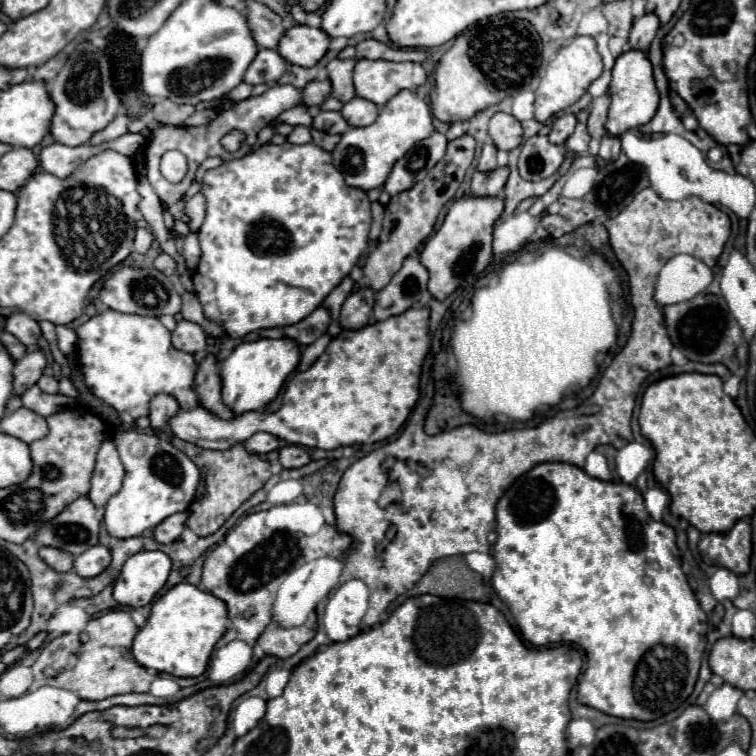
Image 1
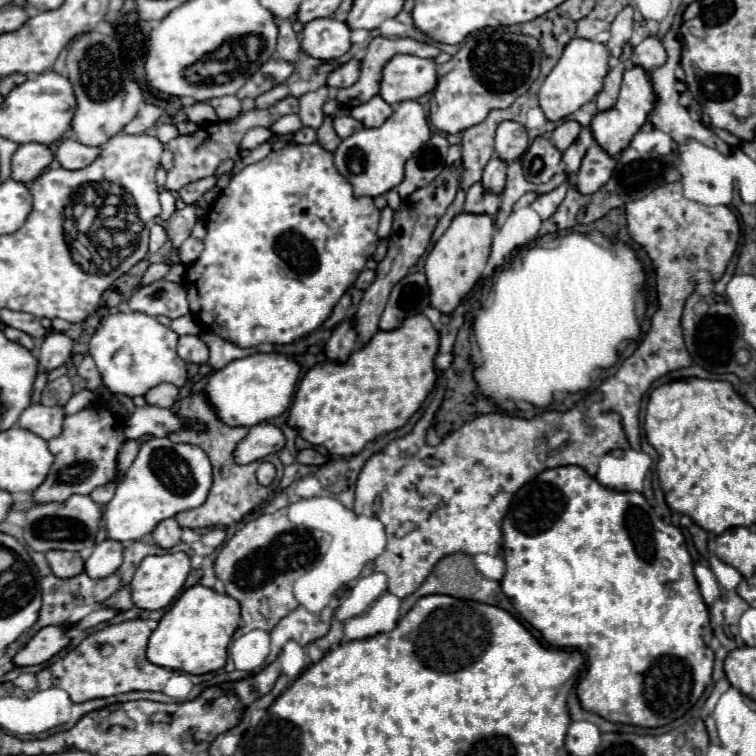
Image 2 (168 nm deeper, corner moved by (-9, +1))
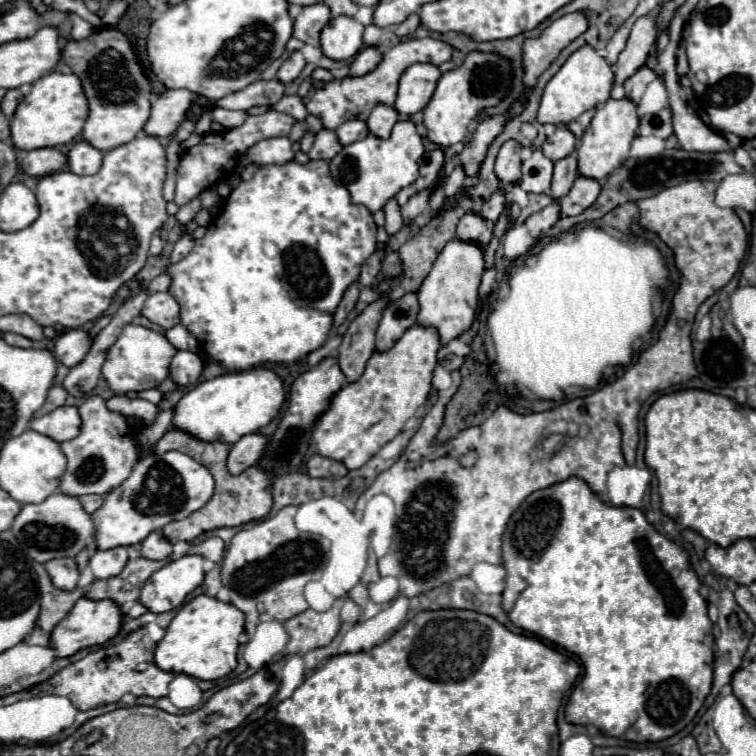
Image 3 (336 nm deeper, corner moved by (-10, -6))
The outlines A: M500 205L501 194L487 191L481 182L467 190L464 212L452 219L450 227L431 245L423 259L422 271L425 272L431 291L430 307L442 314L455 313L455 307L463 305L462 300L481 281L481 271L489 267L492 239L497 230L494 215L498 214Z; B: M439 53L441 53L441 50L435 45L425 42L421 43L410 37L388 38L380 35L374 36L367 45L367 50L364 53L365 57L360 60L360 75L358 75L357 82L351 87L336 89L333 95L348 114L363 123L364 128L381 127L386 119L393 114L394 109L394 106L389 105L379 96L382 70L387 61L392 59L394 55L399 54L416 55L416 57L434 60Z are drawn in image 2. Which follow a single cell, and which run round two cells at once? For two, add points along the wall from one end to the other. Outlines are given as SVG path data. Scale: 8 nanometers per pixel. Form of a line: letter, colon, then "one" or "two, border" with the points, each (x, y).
A: two, border (464, 212), (486, 213), (493, 216)
B: two, border (378, 94), (375, 94), (365, 102), (352, 106), (347, 111)

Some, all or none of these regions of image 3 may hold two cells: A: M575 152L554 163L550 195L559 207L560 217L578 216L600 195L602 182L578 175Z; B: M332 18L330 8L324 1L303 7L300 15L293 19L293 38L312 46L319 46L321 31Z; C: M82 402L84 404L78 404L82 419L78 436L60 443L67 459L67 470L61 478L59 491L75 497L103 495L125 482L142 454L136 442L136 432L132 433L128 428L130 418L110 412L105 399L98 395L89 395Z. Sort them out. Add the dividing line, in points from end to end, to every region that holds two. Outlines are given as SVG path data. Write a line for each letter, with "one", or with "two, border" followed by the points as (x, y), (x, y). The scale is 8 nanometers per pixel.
A: two, border (578, 175), (570, 189), (556, 202)
B: one
C: one

